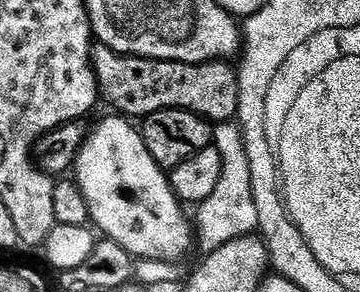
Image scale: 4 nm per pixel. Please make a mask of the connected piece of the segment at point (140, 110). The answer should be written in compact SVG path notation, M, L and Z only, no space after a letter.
M97 43L92 48L93 72L97 78L100 98L114 107L114 112L125 117L144 117L159 113L163 109L183 109L195 113L210 124L227 123L238 118L239 112L239 71L229 61L210 61L208 63L172 63L169 59L140 59L138 55L120 55L107 45Z

